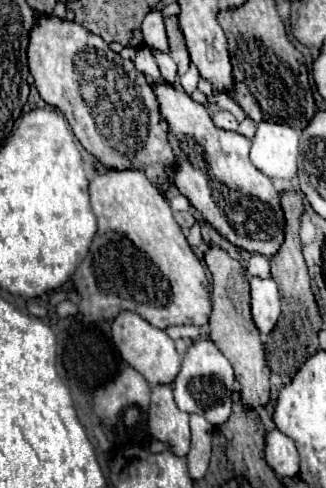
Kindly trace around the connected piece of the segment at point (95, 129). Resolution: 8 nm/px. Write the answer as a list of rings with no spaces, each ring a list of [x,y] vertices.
[[[40,17],[38,25],[30,33],[30,45],[28,45],[28,65],[30,73],[34,77],[34,85],[40,93],[40,97],[60,109],[74,135],[82,143],[82,147],[98,159],[106,169],[138,169],[144,171],[144,175],[162,191],[160,179],[164,181],[164,187],[170,187],[170,171],[176,171],[176,157],[174,151],[168,143],[168,123],[160,115],[158,109],[158,99],[152,91],[152,85],[146,81],[146,77],[140,73],[138,81],[138,71],[134,69],[132,61],[120,59],[114,51],[110,51],[108,43],[94,35],[88,33],[84,27],[68,21],[60,21],[58,17]]]

